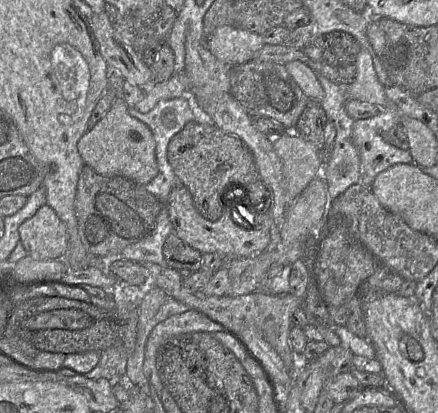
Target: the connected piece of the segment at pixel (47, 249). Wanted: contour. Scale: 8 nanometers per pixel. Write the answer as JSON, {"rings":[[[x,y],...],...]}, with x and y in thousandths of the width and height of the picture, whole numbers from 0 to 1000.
{"rings":[[[107,494],[43,547],[46,588],[87,630],[142,627],[155,593],[148,542]]]}

